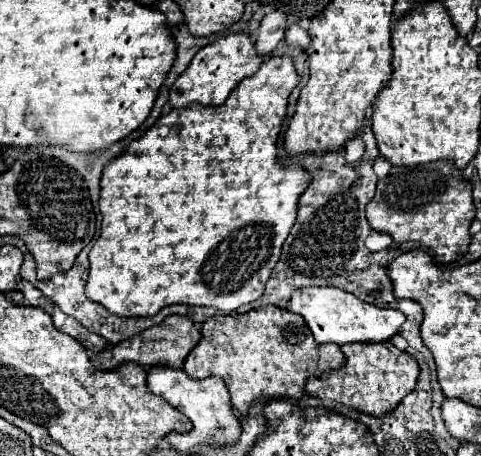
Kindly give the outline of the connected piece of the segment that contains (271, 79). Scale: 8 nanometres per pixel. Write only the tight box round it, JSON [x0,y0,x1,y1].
[86,56,312,318]

